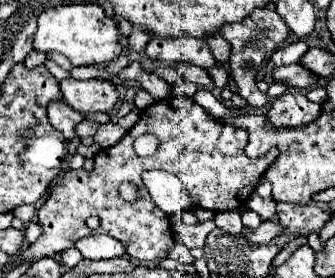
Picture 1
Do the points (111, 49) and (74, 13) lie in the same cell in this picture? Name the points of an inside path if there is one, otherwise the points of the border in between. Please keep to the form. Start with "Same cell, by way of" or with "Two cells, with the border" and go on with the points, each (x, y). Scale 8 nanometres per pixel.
Same cell, by way of (92, 47)

